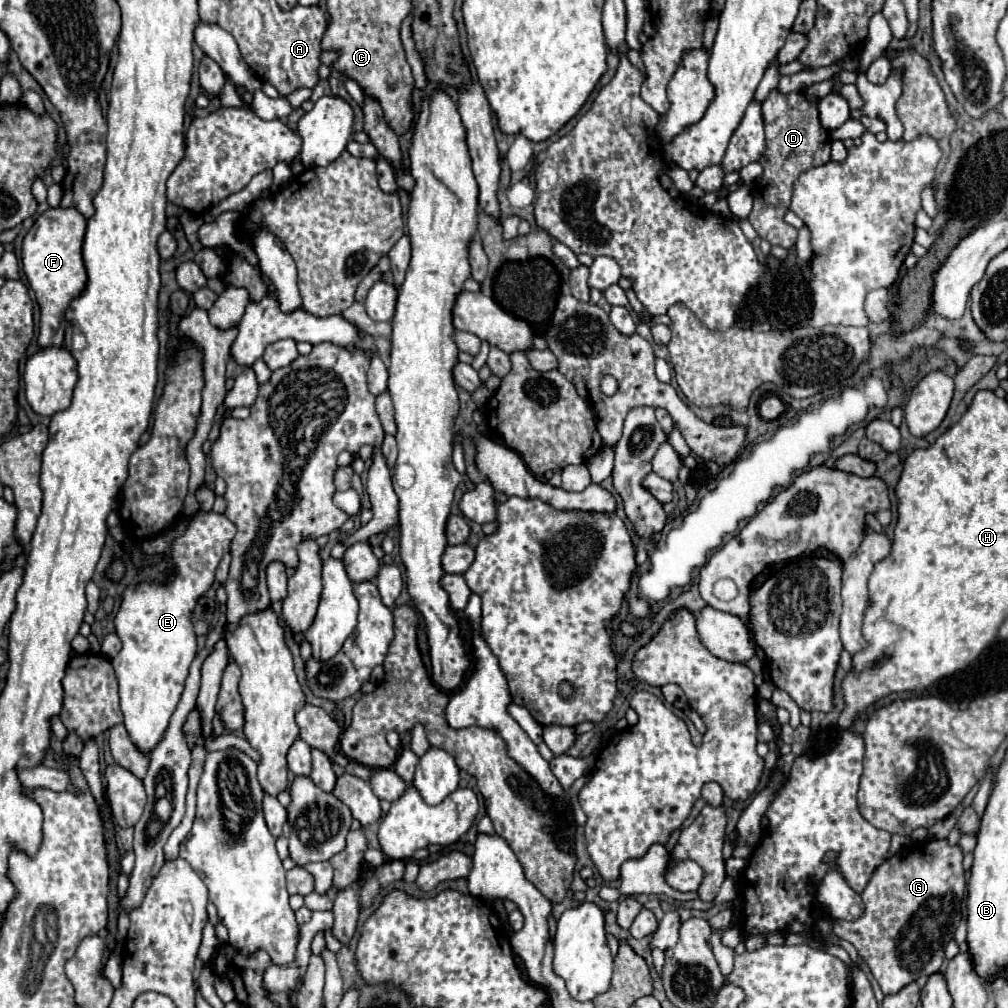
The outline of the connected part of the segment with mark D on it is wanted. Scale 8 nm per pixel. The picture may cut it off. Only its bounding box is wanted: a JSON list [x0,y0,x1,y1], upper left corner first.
[748,91,830,249]

